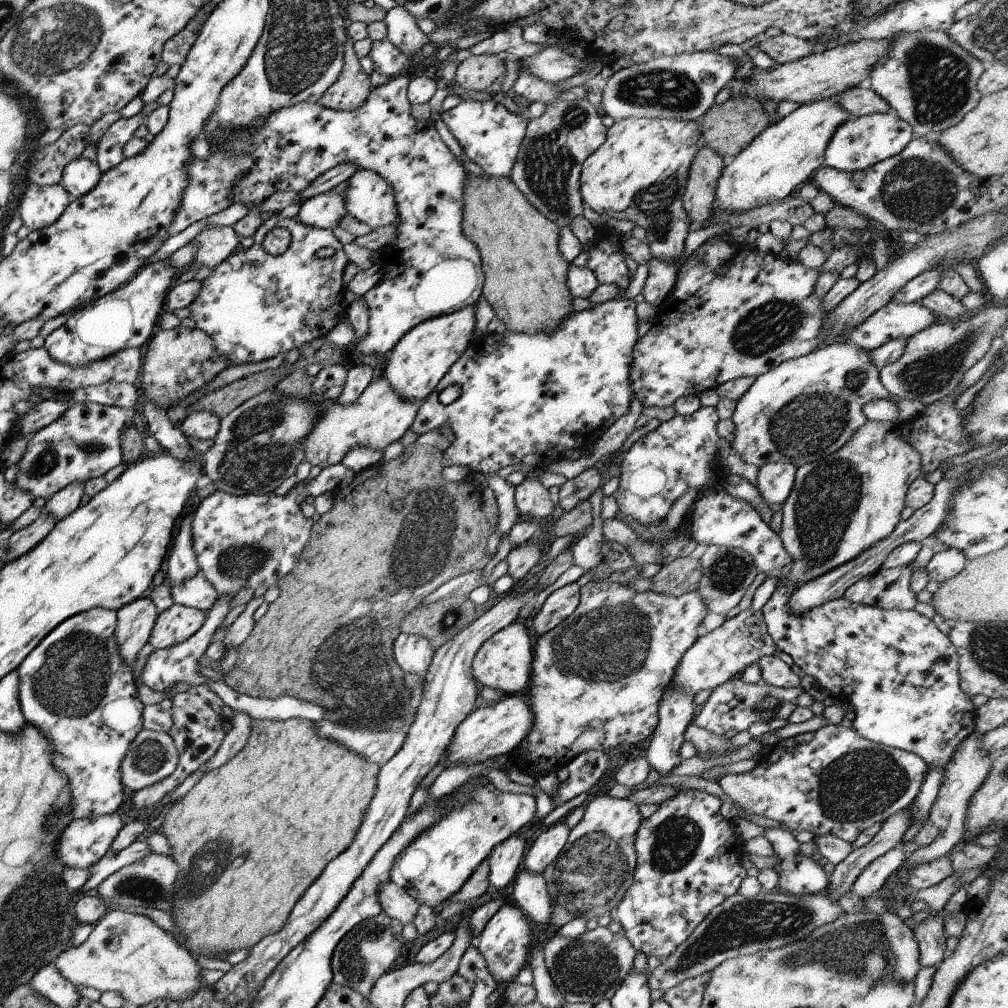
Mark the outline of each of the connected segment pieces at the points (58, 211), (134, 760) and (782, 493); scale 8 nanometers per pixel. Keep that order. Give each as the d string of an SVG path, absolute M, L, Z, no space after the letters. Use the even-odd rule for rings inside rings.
M30 184L21 197L17 211L23 225L30 231L54 224L72 201L68 191L60 184Z
M142 729L128 746L120 768L120 784L132 792L152 786L178 766L178 748L168 733Z
M790 462L764 464L759 468L755 487L768 502L783 505L792 492L797 468Z

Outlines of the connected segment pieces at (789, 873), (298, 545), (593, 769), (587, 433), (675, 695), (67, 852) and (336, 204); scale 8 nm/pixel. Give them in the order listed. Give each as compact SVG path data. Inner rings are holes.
M767 828L763 837L772 843L780 858L778 888L798 896L825 893L829 885L828 874L812 856L800 854L800 843L790 831Z
M332 464L323 468L315 478L303 482L295 482L294 486L285 495L276 495L274 492L264 495L231 495L216 490L206 498L196 501L192 513L192 544L199 564L199 572L217 590L219 596L226 594L236 595L242 588L256 590L260 584L268 588L275 587L282 576L292 572L298 564L298 558L304 550L304 544L310 540L313 521L302 514L301 504L308 496L317 497L327 491L333 491L338 486L352 483L355 472L346 468L344 464Z
M586 751L567 764L569 776L558 784L550 796L555 808L566 804L582 792L588 792L608 770L610 758L604 751Z
M614 298L614 300L593 305L589 309L572 312L572 314L566 316L566 318L556 326L556 330L550 334L544 332L544 330L542 330L542 332L526 333L510 332L506 329L502 334L489 333L485 336L480 334L472 336L470 342L468 342L468 348L464 350L464 354L452 364L450 370L448 370L448 374L436 385L434 392L419 406L418 412L416 412L416 420L414 420L414 424L410 426L410 430L419 437L430 430L437 430L440 426L448 426L448 428L454 432L456 438L454 438L454 442L442 452L442 466L467 466L470 471L481 472L485 475L496 474L498 470L508 468L508 466L516 466L516 464L524 464L524 466L530 466L530 468L536 469L537 471L543 471L553 462L564 459L566 450L578 449L584 451L590 446L595 446L604 432L606 432L616 420L622 418L622 416L629 411L630 402L632 402L632 398L635 397L628 374L630 372L630 364L632 364L632 352L636 342L638 342L640 338L637 332L638 320L635 310L636 305L634 299ZM451 383L458 384L461 389L461 394L454 402L444 405L438 399L438 395L444 388L450 386Z
M672 682L668 684L658 706L658 726L652 733L652 740L648 744L646 760L650 763L651 768L656 769L660 776L670 776L672 770L681 763L680 748L684 740L684 732L687 726L693 722L695 715L698 713L698 707L694 702L694 696L684 694L682 690L670 690Z
M116 813L98 818L74 819L58 840L58 858L67 869L89 869L104 854L122 830L122 820Z
M332 189L306 200L304 204L301 204L295 217L306 226L333 230L338 227L338 222L346 213L344 191L340 194L340 192L334 192Z

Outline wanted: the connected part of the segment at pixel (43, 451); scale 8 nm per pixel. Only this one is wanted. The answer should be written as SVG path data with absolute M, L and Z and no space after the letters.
M96 402L73 403L58 420L42 427L34 433L34 437L28 441L25 453L18 462L20 470L16 474L16 486L20 492L28 492L32 500L37 498L52 498L60 490L64 490L70 484L84 484L88 480L104 476L115 466L123 463L123 452L120 436L124 428L134 425L134 409L120 406L102 406Z

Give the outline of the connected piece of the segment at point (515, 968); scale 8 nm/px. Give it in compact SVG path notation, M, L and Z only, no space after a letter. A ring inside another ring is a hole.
M511 902L502 905L502 908L499 908L498 912L485 924L484 930L476 938L475 945L486 960L486 968L490 970L490 974L501 987L516 981L518 973L528 961L529 952L532 949L531 942L530 920L516 904Z

